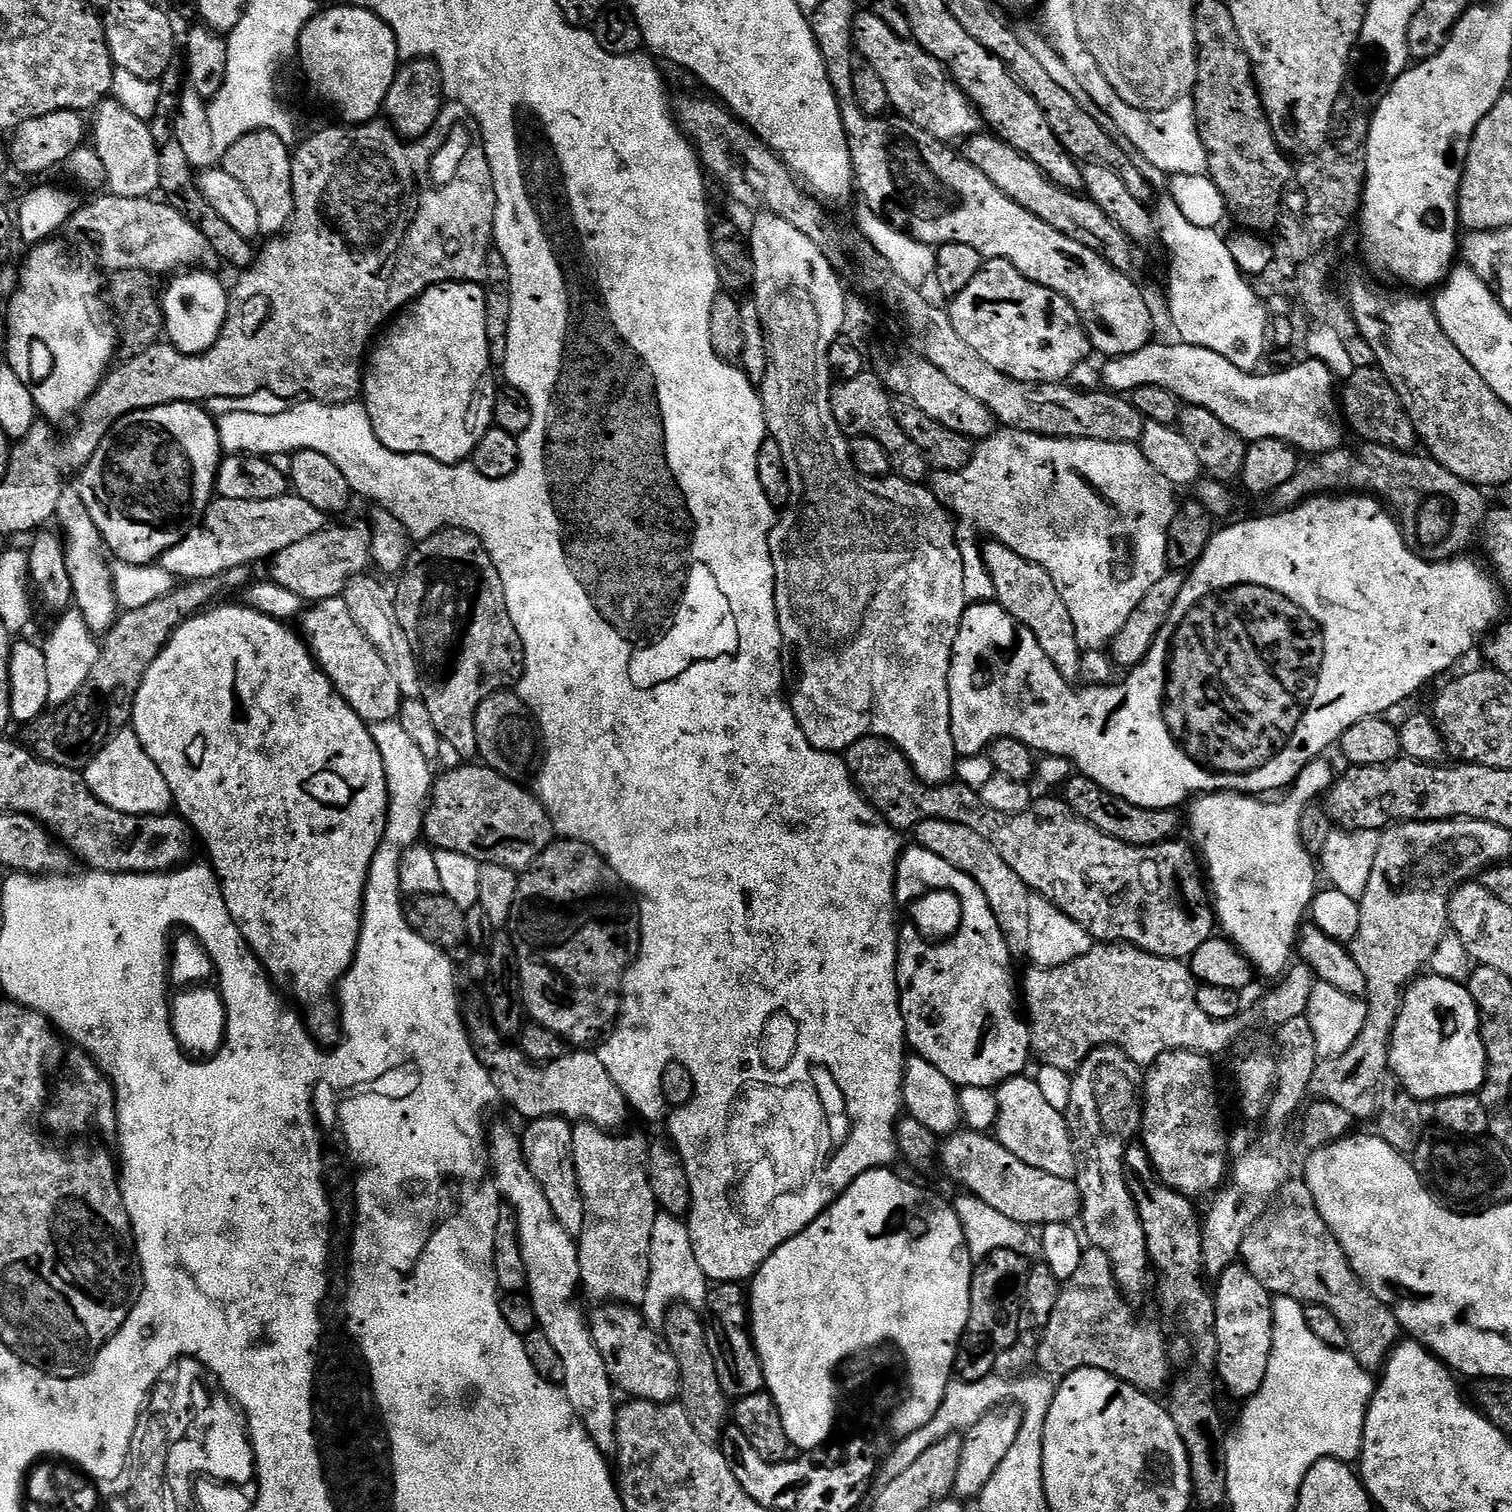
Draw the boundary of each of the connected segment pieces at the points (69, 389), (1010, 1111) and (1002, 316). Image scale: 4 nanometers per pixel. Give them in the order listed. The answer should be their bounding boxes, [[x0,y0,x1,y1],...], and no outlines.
[[6,242,118,422],[994,1074,1076,1180],[947,260,1090,384]]

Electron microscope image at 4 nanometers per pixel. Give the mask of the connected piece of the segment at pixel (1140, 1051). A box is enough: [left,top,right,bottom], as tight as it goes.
[1022,942,1244,1073]

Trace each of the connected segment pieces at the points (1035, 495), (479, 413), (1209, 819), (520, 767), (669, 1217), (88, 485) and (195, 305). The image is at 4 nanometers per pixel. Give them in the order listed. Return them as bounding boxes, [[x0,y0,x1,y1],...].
[[930,427,1178,649],[362,284,498,464],[1186,757,1336,978],[476,690,542,782],[642,1211,710,1326],[78,404,222,565],[163,270,230,356]]

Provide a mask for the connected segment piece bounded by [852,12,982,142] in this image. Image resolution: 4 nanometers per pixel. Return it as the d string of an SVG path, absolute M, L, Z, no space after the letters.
M860 12L852 23L852 44L855 51L856 48L860 51L859 59L882 78L889 95L889 105L904 119L914 122L914 126L945 142L963 142L981 131L980 113L972 107L947 67L926 54L926 50L918 47L915 40L894 34L882 18Z

